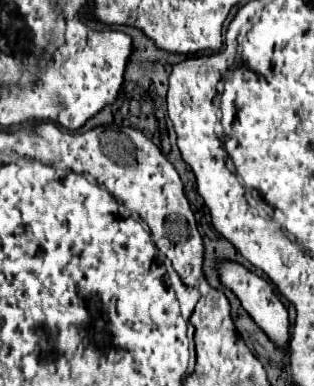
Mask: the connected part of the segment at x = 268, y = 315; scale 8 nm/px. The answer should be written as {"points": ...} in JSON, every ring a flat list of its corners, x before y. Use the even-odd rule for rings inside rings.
{"points":[[223,259,217,263,217,275,223,287,231,289,237,299,241,301,241,305,245,307,245,311,253,317,253,321,269,335,269,339,273,343,277,343,279,347,285,347,285,343,289,341,289,319,287,319,287,309,281,303,281,299,275,295,271,283,259,275,255,275,253,271,249,271,247,267,243,267,241,263]]}

